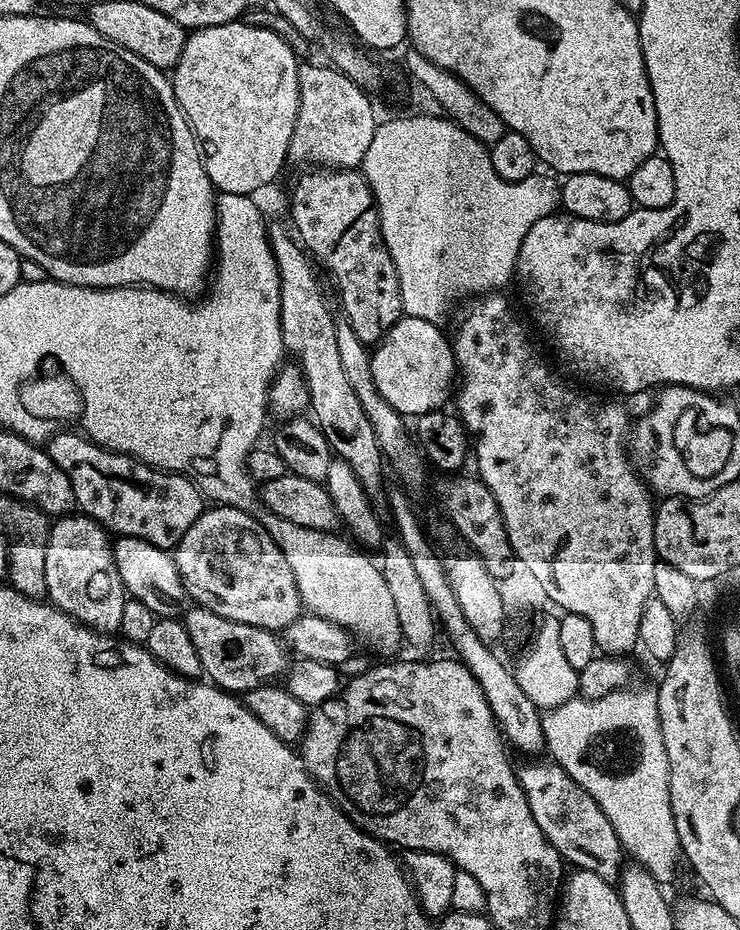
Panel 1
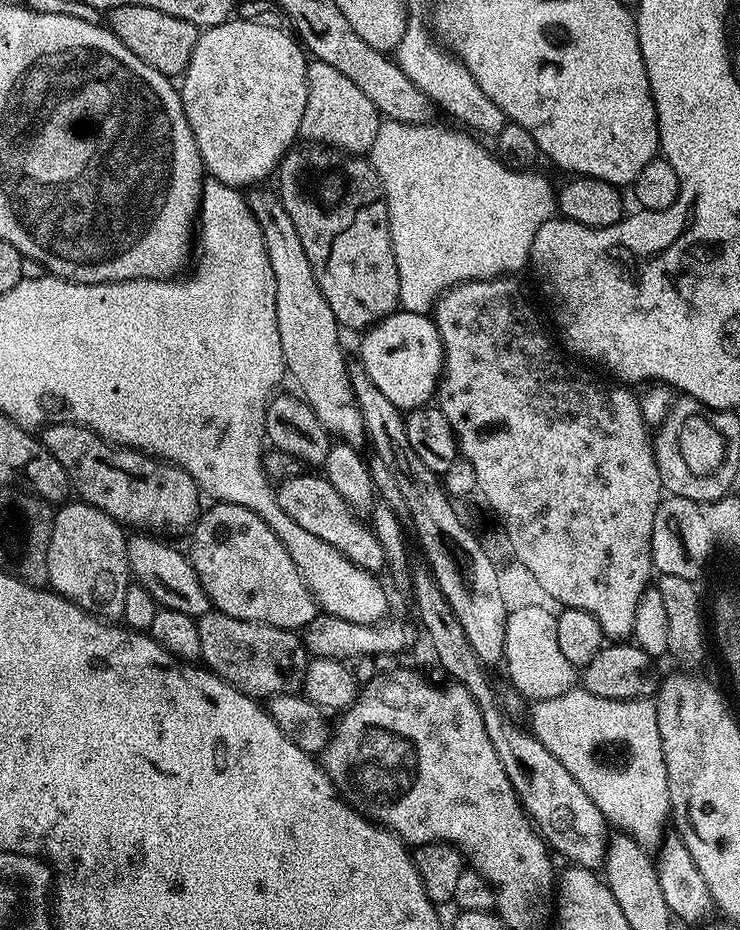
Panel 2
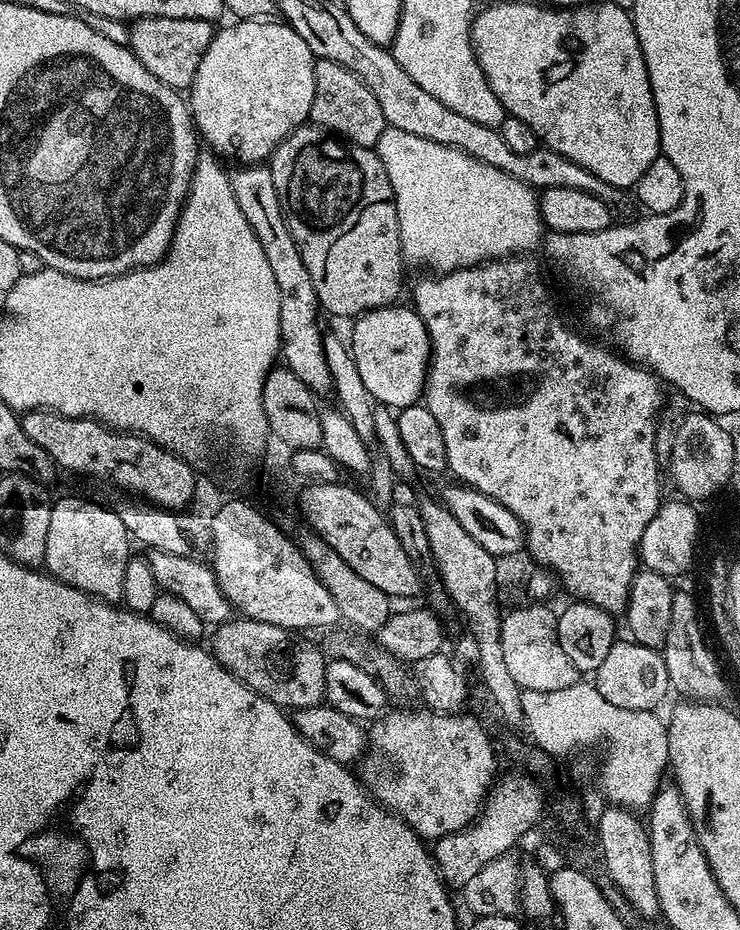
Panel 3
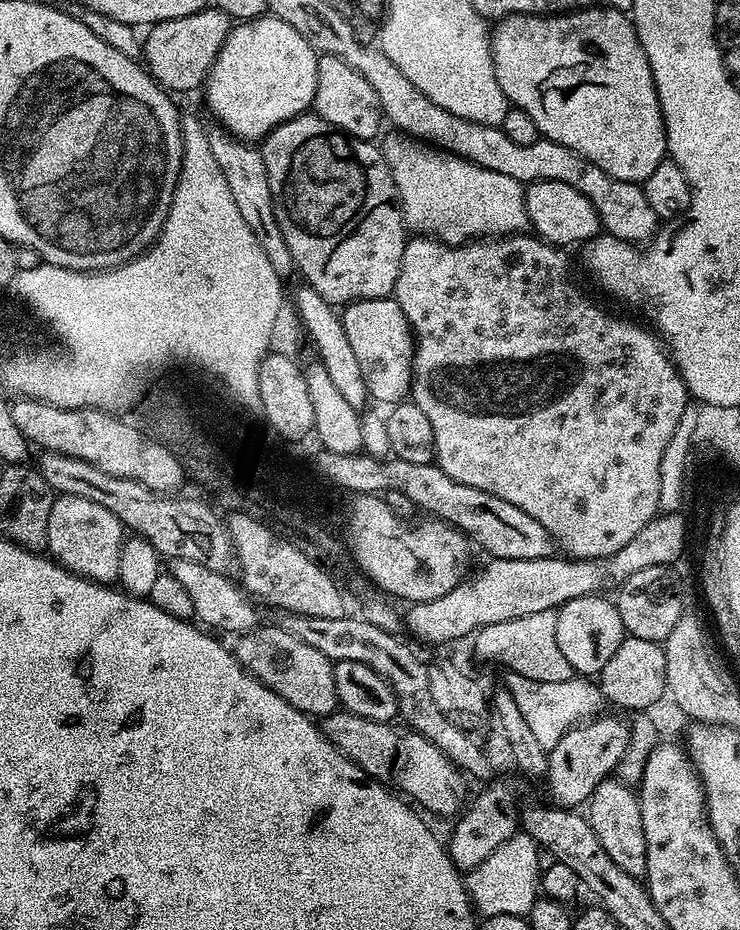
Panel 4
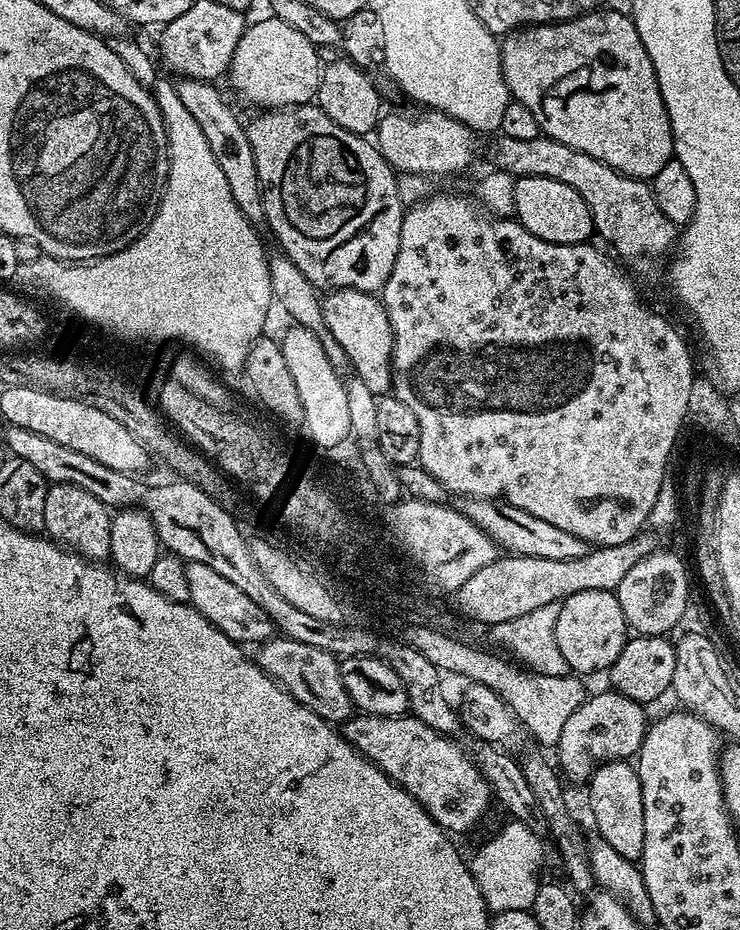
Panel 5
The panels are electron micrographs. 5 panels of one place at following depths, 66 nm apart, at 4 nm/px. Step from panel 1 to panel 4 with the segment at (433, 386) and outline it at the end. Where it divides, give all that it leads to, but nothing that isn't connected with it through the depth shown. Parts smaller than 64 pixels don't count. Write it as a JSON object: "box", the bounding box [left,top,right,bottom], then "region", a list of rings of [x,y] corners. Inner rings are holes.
{"box":[342,299,414,406],"region":[[[396,299],[356,300],[343,309],[342,321],[346,338],[358,358],[369,397],[373,401],[381,400],[384,406],[399,404],[409,395],[412,385],[414,337],[406,314],[402,314]]]}

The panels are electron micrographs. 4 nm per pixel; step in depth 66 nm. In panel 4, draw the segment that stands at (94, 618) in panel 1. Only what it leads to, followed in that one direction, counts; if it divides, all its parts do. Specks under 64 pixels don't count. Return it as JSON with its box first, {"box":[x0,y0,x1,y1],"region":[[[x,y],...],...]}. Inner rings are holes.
{"box":[47,493,126,583],"region":[[[64,493],[53,499],[47,526],[47,551],[57,563],[76,575],[96,583],[113,583],[125,539],[126,532],[121,521],[98,502]]]}

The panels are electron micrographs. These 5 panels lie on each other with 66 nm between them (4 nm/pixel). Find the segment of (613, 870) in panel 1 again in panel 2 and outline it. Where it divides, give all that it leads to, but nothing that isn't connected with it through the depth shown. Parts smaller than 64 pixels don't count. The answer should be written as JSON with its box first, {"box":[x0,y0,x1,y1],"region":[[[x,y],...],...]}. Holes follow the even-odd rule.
{"box":[410,558,610,869],"region":[[[423,558],[417,560],[411,565],[410,592],[416,602],[416,612],[420,615],[419,623],[422,628],[424,623],[441,666],[452,675],[449,677],[455,683],[461,684],[472,695],[474,702],[480,707],[486,734],[490,737],[520,803],[524,805],[525,813],[535,821],[540,835],[557,853],[560,851],[562,855],[569,856],[573,865],[599,869],[608,858],[610,839],[610,825],[602,810],[598,810],[590,794],[586,794],[586,790],[578,786],[578,778],[574,778],[574,774],[570,774],[570,770],[566,770],[566,766],[562,766],[562,762],[558,762],[558,758],[554,758],[554,754],[550,754],[550,750],[546,750],[546,746],[542,746],[542,742],[538,742],[538,738],[527,727],[519,728],[504,713],[504,708],[484,673],[487,672],[485,665],[480,663],[478,654],[474,654],[466,638],[466,630],[462,630],[462,622],[458,622],[458,614],[450,610],[446,594],[442,594],[438,582],[432,576],[431,566]]]}

